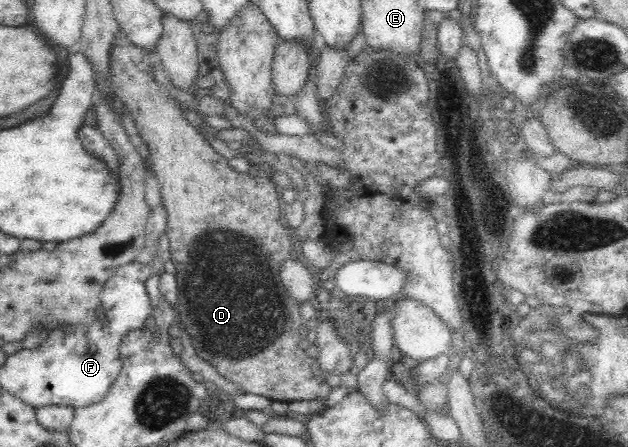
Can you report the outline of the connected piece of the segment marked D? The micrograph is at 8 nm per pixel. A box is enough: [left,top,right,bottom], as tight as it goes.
[109,31,332,402]

